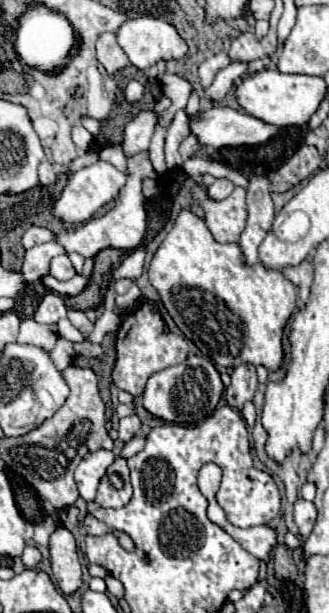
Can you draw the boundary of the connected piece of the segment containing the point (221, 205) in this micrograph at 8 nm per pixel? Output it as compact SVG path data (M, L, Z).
M199 185L193 189L193 197L205 209L205 223L219 243L237 243L239 235L247 221L247 205L245 205L245 189L235 187L235 191L223 199L213 201L207 197L205 187Z

